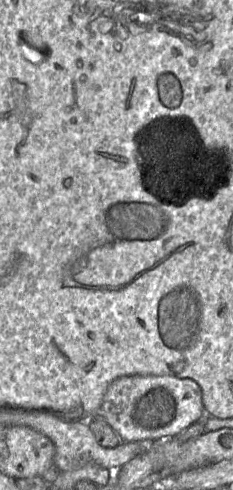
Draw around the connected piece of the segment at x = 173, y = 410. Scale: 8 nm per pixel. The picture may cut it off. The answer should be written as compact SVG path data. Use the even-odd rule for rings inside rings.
M171 375L119 377L109 385L100 407L100 414L122 442L175 437L199 421L202 413L202 392L199 385L191 378L178 378Z

